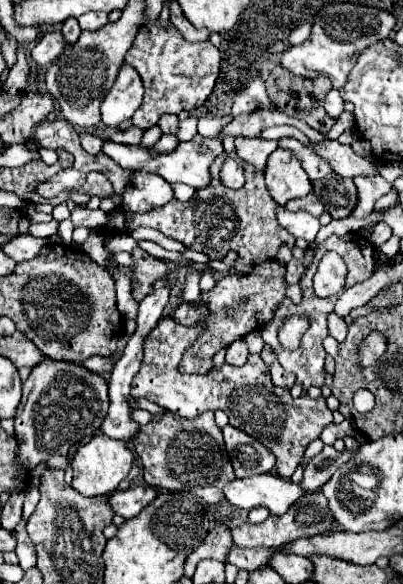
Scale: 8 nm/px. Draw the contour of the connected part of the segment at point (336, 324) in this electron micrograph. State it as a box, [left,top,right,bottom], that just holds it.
[328,312,348,342]

